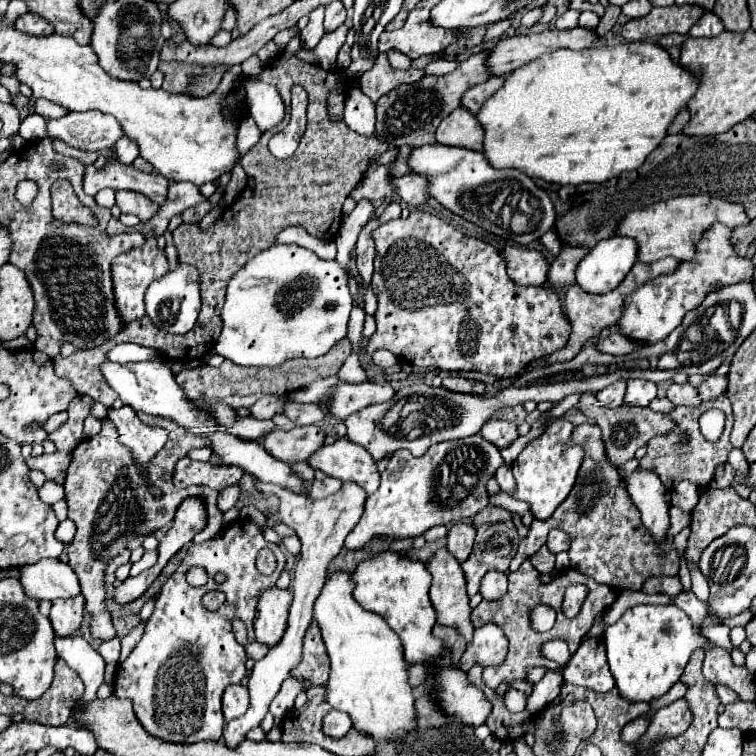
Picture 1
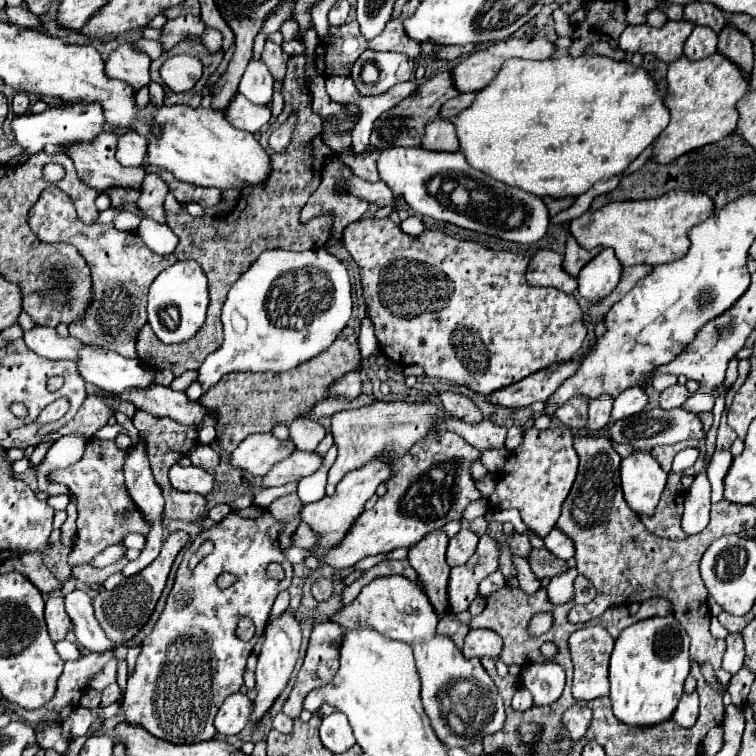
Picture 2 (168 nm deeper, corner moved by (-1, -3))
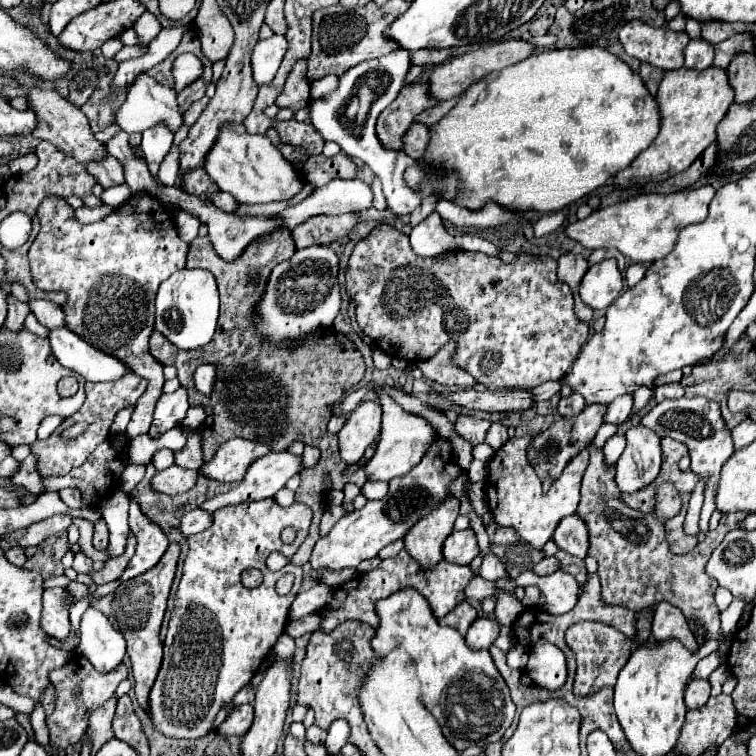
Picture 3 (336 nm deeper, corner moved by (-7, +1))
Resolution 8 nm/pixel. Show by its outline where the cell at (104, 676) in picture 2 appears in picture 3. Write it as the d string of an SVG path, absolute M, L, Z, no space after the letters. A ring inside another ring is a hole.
M82 655L72 657L68 665L52 671L50 679L54 685L56 701L54 701L54 713L46 717L46 725L50 729L50 741L62 749L80 741L88 727L88 713L104 705L104 701L108 701L108 697L112 697L112 693L116 691L118 683L126 677L128 677L128 669L124 663L120 665L120 669L114 669L112 673L98 673L92 667L92 663Z

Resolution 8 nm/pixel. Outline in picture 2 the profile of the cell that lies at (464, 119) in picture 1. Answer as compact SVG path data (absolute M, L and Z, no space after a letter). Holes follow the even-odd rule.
M440 117L430 121L424 129L420 147L428 151L458 151L458 139L452 121L442 121Z

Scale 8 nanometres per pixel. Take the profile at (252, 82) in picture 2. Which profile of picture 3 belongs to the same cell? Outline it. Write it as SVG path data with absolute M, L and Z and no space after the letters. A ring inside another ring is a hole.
M274 35L266 41L258 41L252 53L252 71L256 85L270 85L280 61L286 53L288 41L284 41L284 35Z

